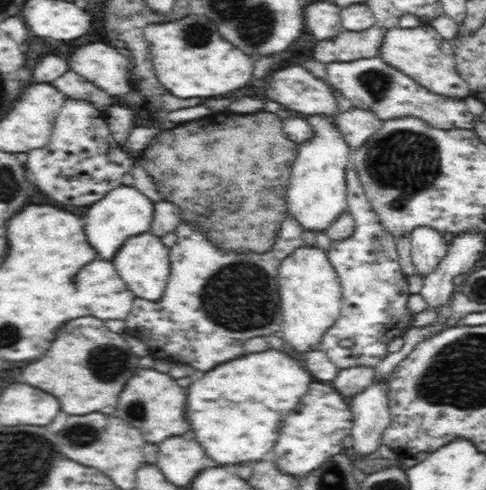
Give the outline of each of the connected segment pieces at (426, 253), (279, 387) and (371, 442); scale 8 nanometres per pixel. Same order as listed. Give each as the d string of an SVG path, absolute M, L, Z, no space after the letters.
M421 227L414 229L411 238L411 257L416 271L425 276L432 273L438 262L445 257L447 251L446 238L439 232Z
M268 347L261 352L226 362L218 370L199 372L186 387L185 416L190 423L192 436L203 446L207 457L228 466L253 460L258 462L268 456L274 446L282 420L294 410L302 396L308 392L312 375L301 363L285 351Z
M372 382L360 394L356 394L349 407L353 427L349 430L352 437L352 450L355 458L365 458L379 451L382 446L384 430L390 425L387 405L387 383Z

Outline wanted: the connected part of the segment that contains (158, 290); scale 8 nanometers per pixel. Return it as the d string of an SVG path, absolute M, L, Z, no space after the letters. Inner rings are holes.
M152 231L130 237L122 244L112 261L124 284L134 296L148 301L160 300L171 270L170 248L162 242L162 237Z

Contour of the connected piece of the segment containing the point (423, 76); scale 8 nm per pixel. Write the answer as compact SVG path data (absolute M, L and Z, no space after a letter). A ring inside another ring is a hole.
M430 24L418 28L394 27L384 34L384 42L378 47L380 47L380 57L386 63L396 70L401 70L431 92L461 99L470 96L470 88L460 77L455 66L453 39L443 38Z

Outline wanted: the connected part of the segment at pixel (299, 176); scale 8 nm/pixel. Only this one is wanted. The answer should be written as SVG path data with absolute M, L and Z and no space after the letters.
M307 116L306 122L313 130L313 135L302 142L296 142L298 153L290 173L290 182L286 185L287 212L293 214L307 230L327 230L342 213L347 210L346 170L351 166L351 153L354 148L348 145L342 129L332 121L333 116Z

